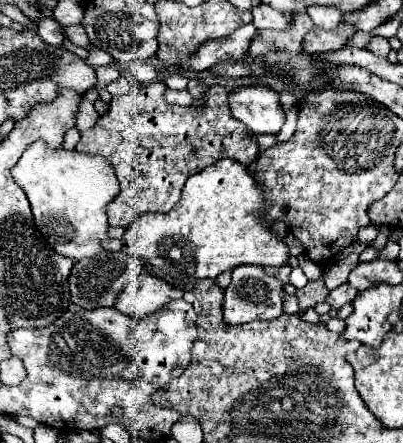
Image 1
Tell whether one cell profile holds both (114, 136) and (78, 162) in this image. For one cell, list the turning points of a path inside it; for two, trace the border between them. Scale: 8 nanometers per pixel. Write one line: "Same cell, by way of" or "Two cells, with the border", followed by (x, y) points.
Two cells, with the border (75, 148), (87, 155), (105, 157), (115, 170), (119, 180), (120, 191), (115, 199), (106, 206), (108, 224), (110, 226)

